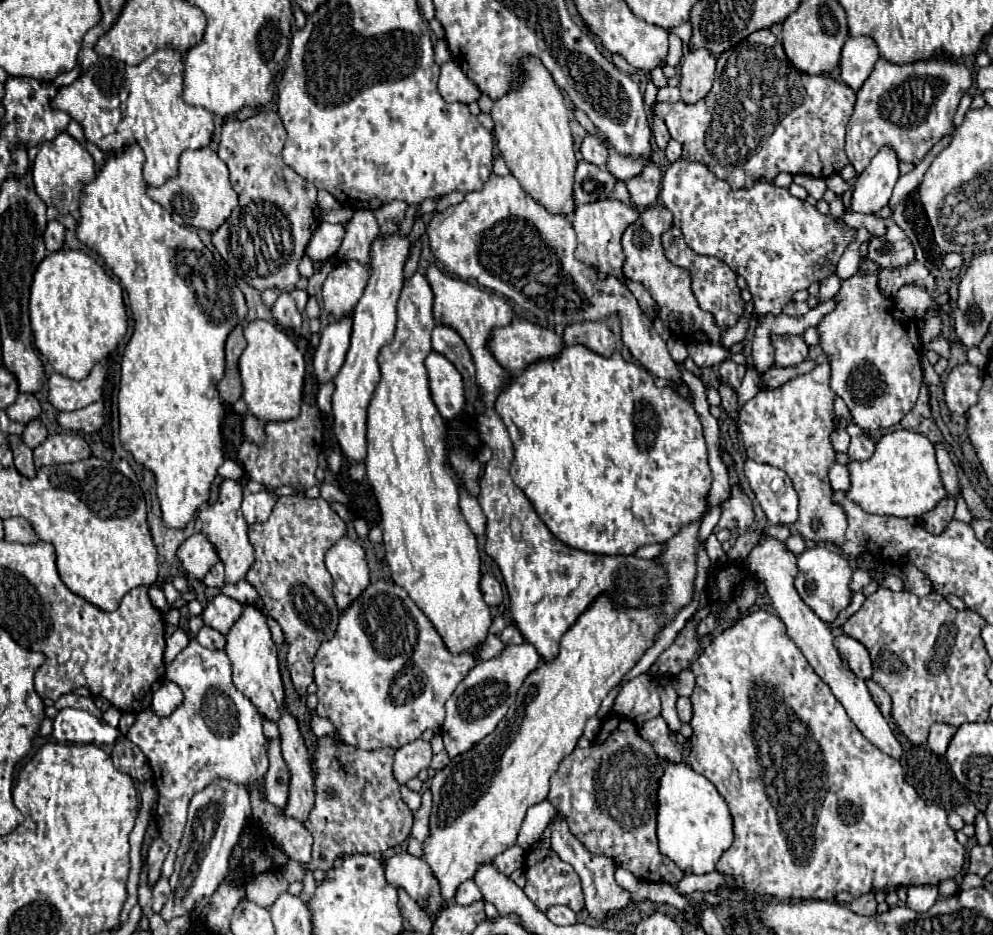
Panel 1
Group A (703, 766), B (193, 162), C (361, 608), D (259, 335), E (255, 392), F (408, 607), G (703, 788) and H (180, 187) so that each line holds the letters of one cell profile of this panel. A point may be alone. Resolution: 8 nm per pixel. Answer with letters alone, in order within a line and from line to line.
A
B H
C F
D E
G

